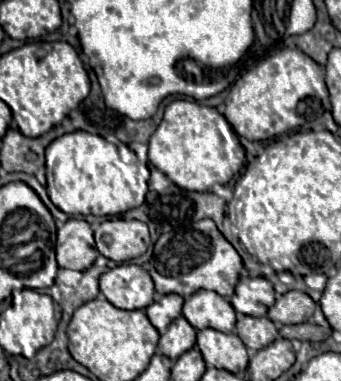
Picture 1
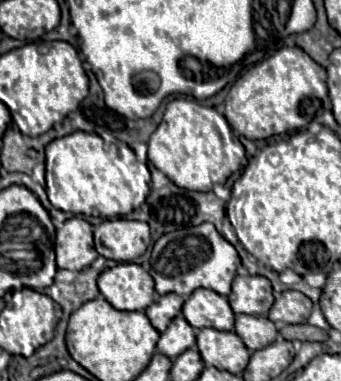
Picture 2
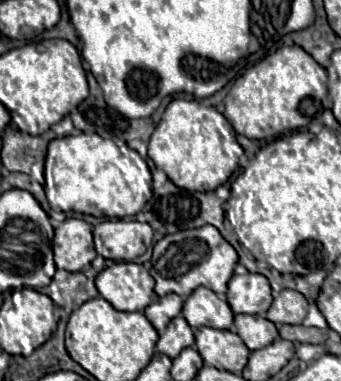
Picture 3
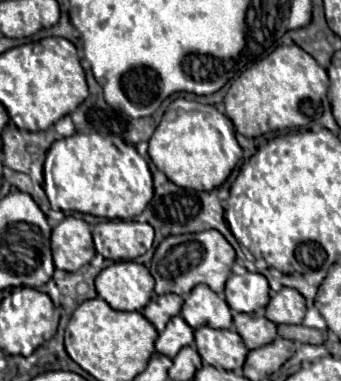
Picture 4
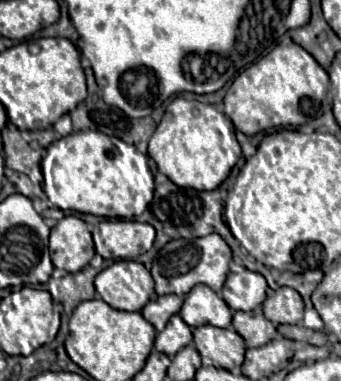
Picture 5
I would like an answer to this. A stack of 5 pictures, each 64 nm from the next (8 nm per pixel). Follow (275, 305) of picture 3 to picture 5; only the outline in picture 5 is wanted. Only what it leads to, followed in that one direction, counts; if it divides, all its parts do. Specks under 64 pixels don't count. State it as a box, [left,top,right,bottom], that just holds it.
[264,288,304,324]

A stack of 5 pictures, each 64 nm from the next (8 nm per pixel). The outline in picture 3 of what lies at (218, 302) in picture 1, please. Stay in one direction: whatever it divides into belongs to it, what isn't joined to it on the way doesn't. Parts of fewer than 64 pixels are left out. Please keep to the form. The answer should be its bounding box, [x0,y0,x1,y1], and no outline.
[182,288,234,330]

